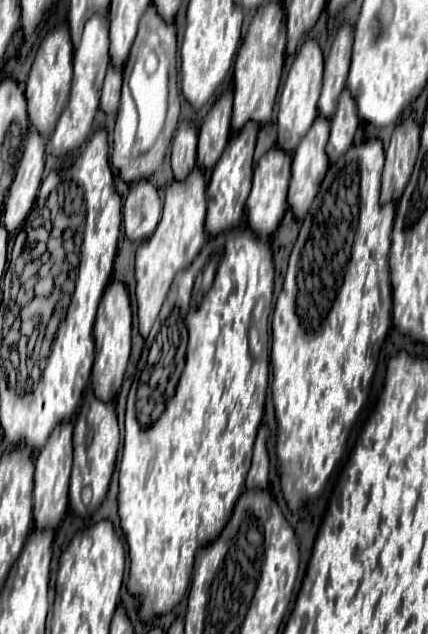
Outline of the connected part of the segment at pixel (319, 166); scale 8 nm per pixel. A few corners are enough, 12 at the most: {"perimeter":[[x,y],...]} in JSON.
{"perimeter":[[322,115],[292,155],[288,205],[304,217],[328,169]]}

